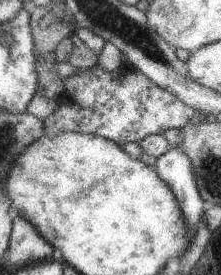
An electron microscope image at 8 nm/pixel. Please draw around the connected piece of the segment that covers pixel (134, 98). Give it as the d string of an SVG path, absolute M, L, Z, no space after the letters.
M124 64L117 73L95 65L67 79L64 85L67 91L60 109L46 120L46 133L51 136L71 130L109 137L117 144L125 145L141 142L152 134L164 135L165 131L173 128L183 131L195 117L205 115L128 64Z

